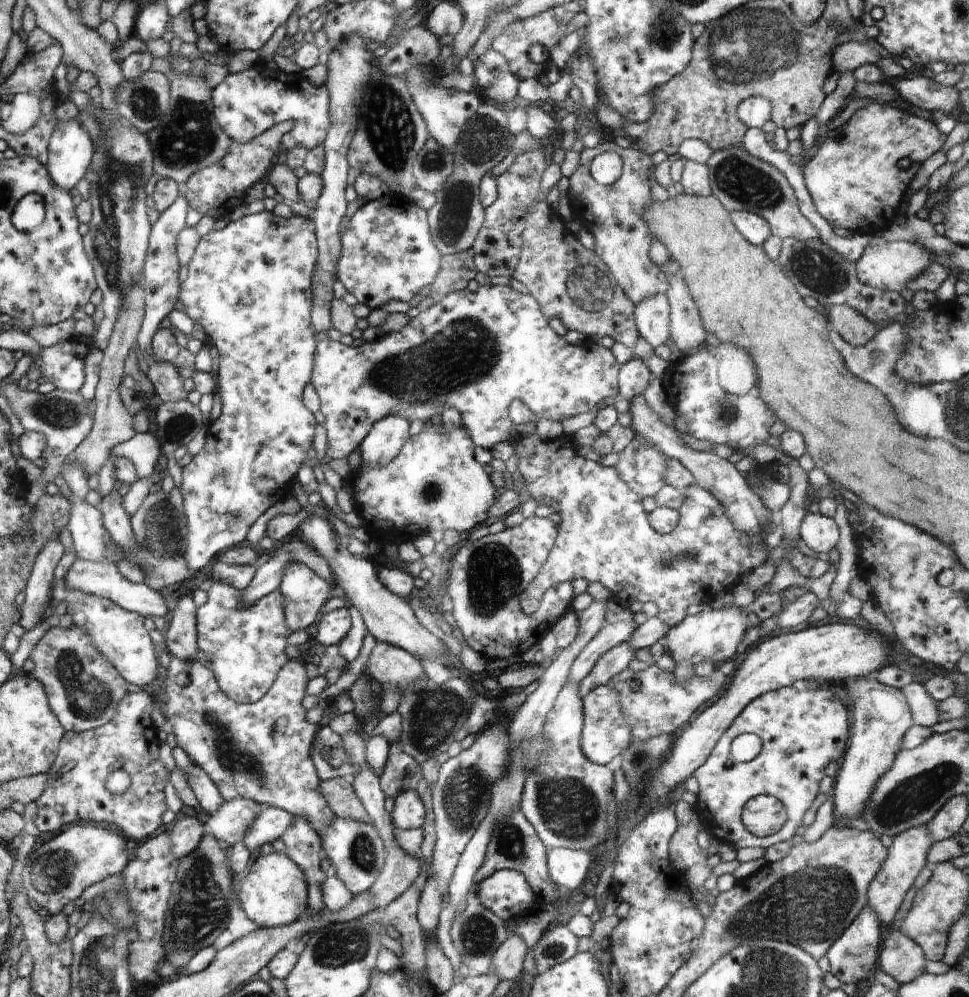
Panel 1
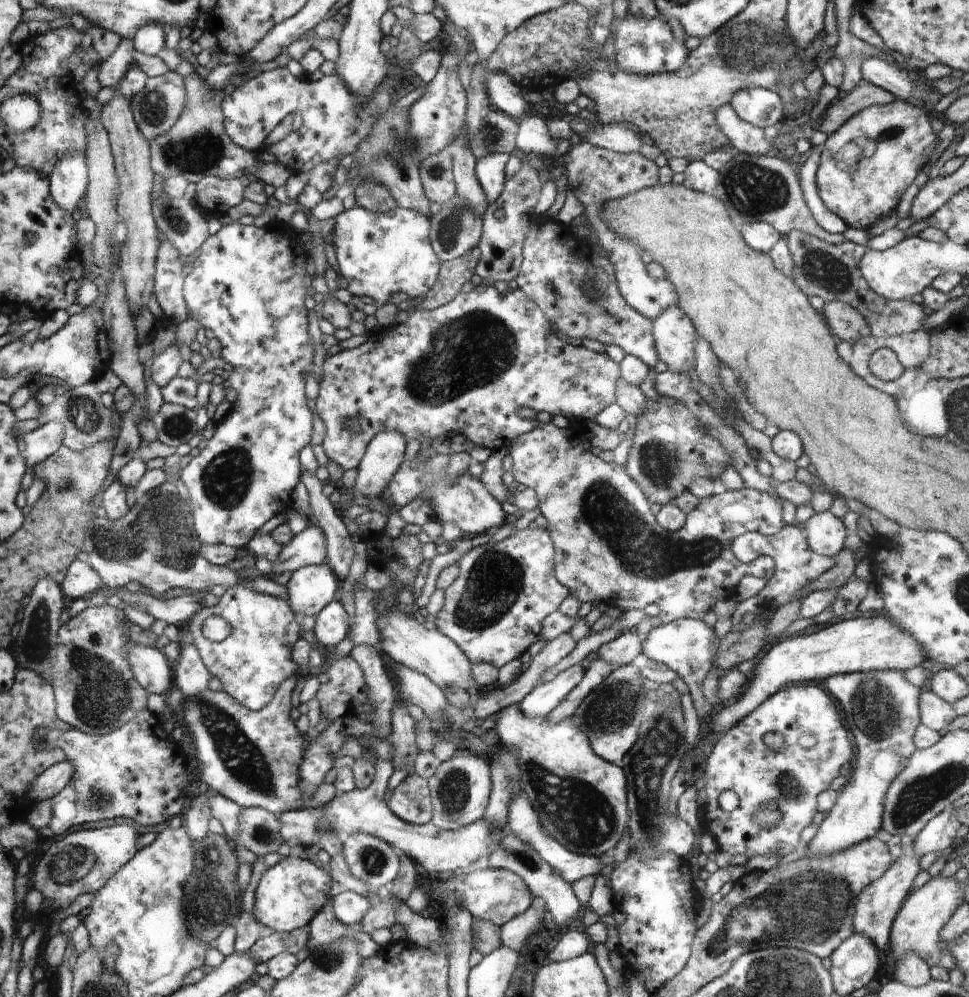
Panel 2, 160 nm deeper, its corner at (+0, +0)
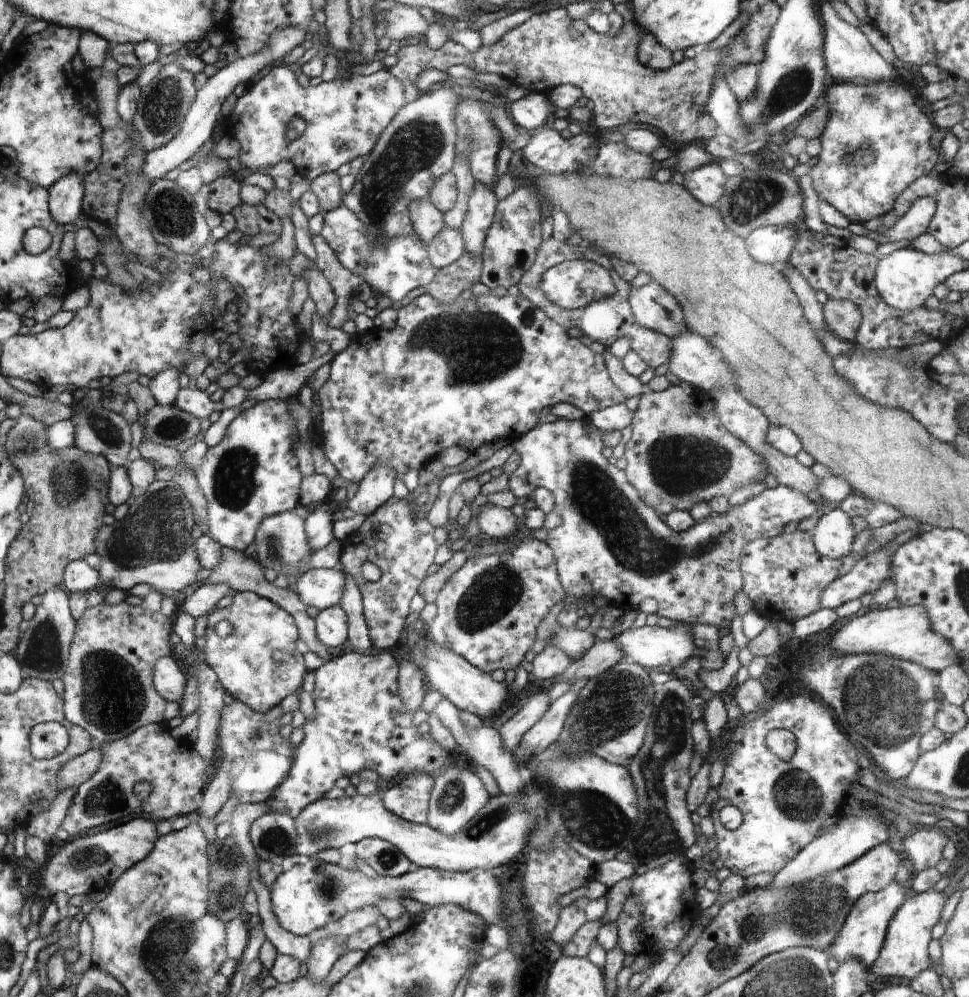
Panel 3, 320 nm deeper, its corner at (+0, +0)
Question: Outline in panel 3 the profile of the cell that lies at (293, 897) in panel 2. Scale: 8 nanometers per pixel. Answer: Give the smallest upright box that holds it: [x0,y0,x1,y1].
[271,858,502,937]

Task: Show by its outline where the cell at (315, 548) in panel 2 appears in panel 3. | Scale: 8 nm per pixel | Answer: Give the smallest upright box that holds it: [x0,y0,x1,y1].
[305,498,345,552]

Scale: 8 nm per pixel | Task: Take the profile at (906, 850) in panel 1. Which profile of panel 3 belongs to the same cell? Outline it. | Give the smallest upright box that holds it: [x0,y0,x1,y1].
[828,879,906,968]

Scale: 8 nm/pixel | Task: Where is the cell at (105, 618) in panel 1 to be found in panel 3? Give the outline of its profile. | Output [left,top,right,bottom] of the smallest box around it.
[154,657,186,702]

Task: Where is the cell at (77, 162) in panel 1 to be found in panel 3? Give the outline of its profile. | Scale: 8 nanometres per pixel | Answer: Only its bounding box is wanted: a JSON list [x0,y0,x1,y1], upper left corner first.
[50,174,84,224]

